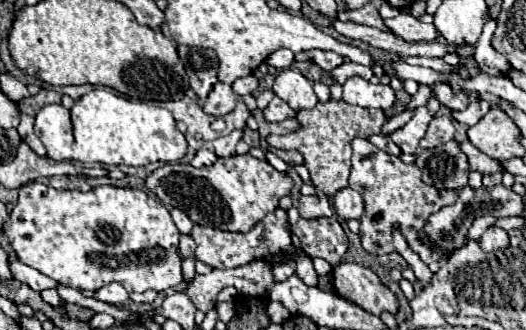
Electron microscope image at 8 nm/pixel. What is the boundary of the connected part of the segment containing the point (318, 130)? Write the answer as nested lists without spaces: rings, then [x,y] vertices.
[[[330,99],[328,103],[318,103],[314,109],[298,111],[298,121],[300,129],[288,133],[288,139],[294,143],[294,149],[298,149],[304,155],[304,163],[310,171],[314,187],[320,189],[324,195],[334,197],[340,189],[348,187],[350,157],[352,157],[350,141],[356,135],[366,139],[374,133],[380,133],[382,125],[386,123],[386,117],[382,111],[372,111],[366,107],[356,107],[344,101]]]

